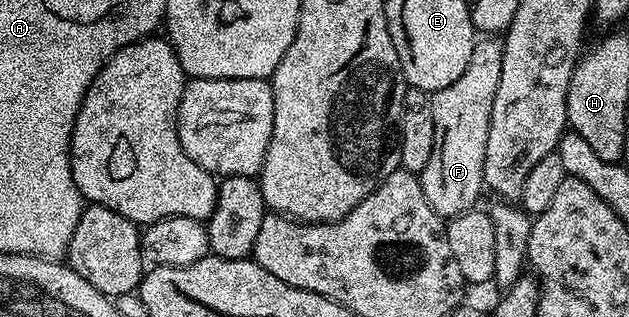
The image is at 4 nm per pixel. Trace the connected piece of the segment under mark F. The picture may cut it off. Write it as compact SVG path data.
M496 38L477 39L470 54L470 62L458 78L442 90L431 93L434 110L434 150L430 162L419 172L420 185L437 214L442 218L470 212L477 207L476 199L484 187L484 159L486 138L490 130L490 110L502 74L503 43Z

